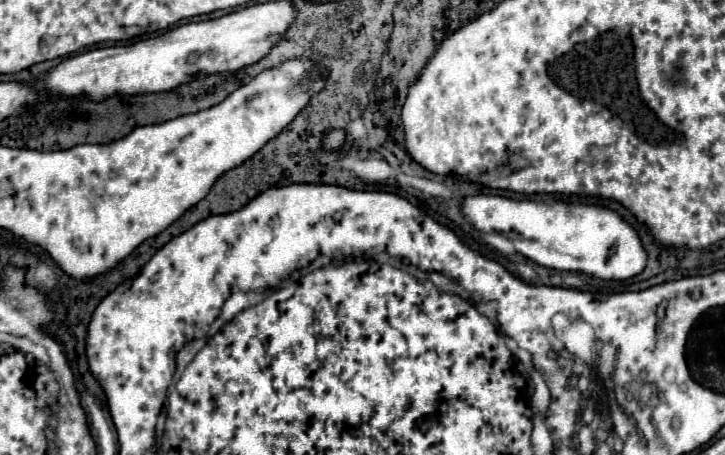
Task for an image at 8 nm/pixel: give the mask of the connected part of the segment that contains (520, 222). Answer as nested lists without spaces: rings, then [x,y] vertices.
[[[468,195],[460,201],[460,211],[478,231],[508,235],[520,255],[548,269],[624,281],[642,273],[646,265],[646,251],[634,227],[606,207],[566,203],[546,207],[540,201],[516,201],[500,195]]]

